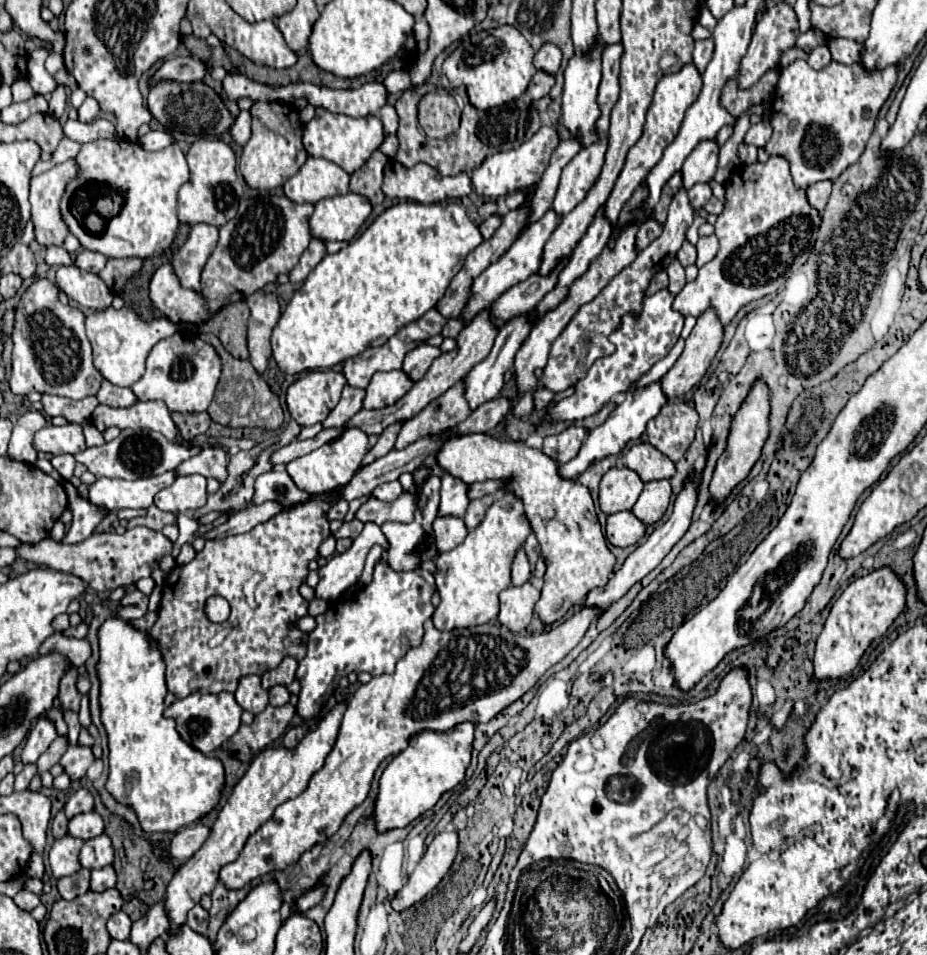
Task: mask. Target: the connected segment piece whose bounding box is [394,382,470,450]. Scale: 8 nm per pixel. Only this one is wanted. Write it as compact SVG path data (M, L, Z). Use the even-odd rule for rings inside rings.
M458 382L446 394L430 402L430 406L422 410L422 414L416 414L414 418L404 422L394 448L404 450L410 442L416 442L424 436L454 428L468 416L470 416L470 406L464 398L464 384Z

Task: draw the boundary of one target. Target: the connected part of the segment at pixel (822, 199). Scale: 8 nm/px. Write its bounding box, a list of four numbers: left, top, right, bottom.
[806,180,832,212]

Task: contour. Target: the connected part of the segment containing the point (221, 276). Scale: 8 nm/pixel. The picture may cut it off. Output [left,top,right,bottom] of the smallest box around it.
[150,194,314,324]

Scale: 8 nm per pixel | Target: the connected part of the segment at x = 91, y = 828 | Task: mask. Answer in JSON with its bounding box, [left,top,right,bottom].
[68,812,104,840]

